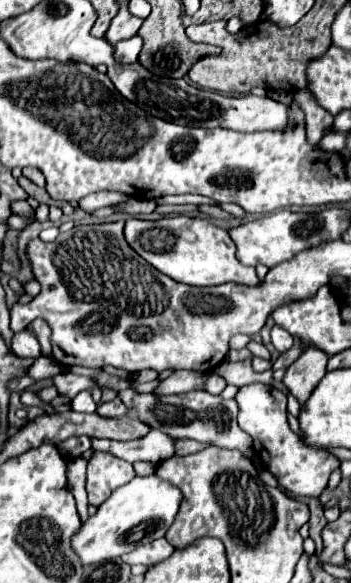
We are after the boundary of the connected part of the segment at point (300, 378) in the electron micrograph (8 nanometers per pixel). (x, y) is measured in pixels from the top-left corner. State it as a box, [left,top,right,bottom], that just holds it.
[284,348,328,404]

